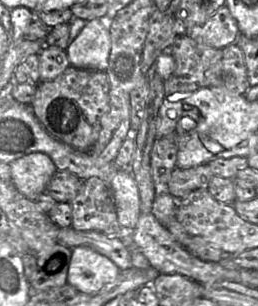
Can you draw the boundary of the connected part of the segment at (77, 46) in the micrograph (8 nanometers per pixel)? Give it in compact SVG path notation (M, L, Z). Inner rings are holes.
M108 16L87 21L84 28L67 47L70 66L105 71L111 50Z

